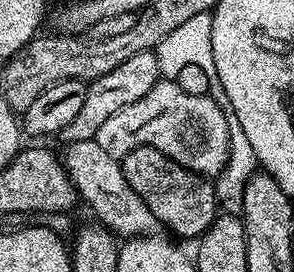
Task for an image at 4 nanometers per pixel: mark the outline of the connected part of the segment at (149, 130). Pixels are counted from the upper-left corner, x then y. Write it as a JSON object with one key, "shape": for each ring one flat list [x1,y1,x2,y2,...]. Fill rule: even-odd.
{"shape":[[158,80,145,96,128,104,127,108,119,108,115,116,109,117,99,128,95,141,99,148,107,151,107,156,118,160,140,146,154,146,185,170,194,170,202,176,216,176,228,163,230,119,224,113,226,111,209,94,191,96,191,92,183,92,183,88,179,88,175,80]]}

